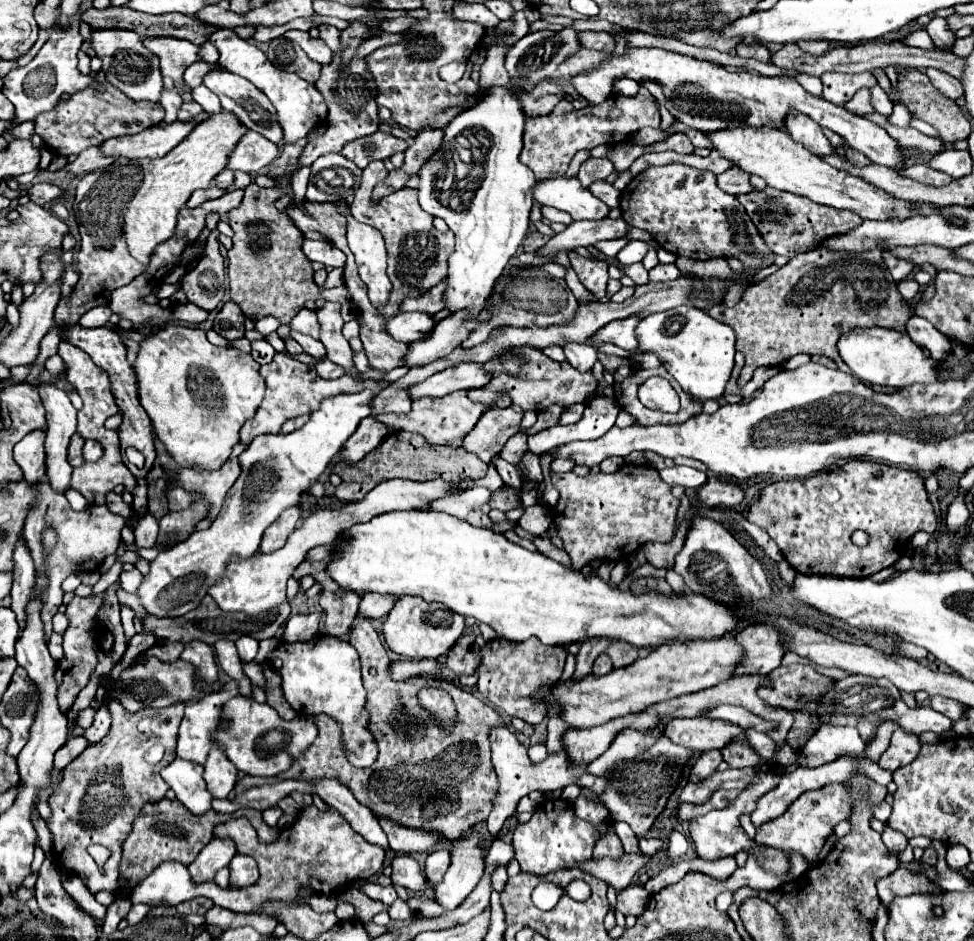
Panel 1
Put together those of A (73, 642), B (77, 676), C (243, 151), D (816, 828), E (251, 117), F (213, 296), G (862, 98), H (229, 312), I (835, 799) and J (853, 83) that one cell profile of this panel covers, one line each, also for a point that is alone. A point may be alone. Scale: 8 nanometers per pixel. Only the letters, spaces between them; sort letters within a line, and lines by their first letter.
A B
C
D I
E
F
G
H
J

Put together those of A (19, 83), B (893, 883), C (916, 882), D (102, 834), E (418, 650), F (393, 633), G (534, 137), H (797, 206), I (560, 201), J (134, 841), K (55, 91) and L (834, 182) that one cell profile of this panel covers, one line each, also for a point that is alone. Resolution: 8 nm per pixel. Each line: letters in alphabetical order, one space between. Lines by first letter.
A K
B C
D
E F
G
H
I
J
L

